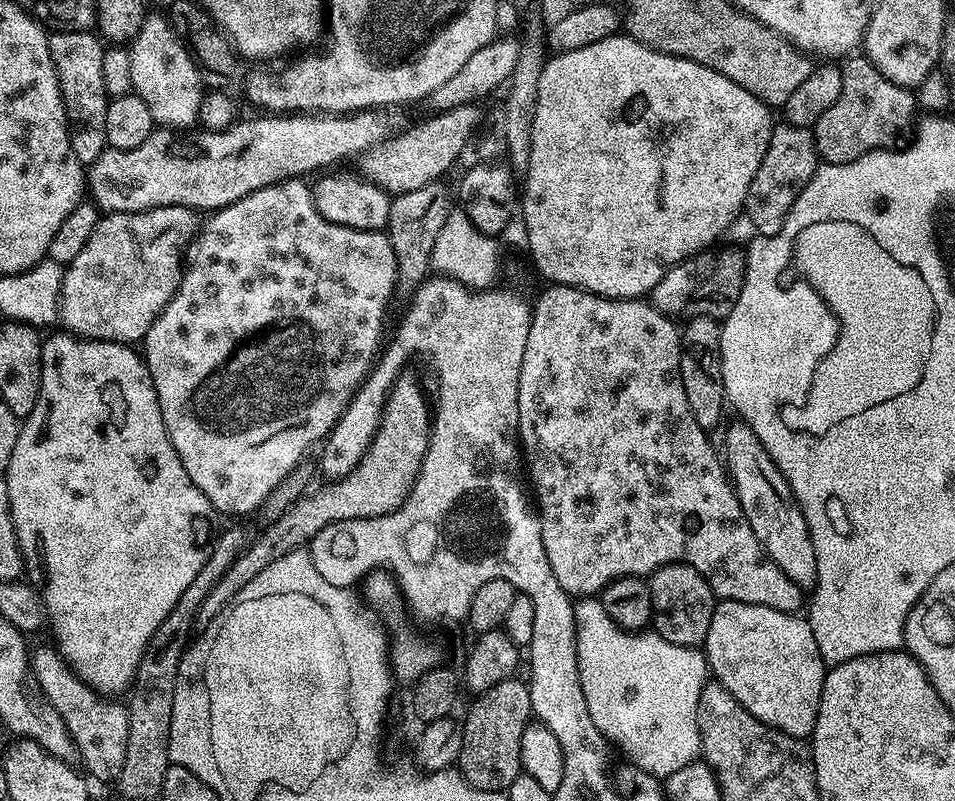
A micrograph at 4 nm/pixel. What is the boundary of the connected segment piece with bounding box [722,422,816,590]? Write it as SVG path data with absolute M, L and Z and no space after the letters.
M735 422L728 429L725 427L722 459L736 491L738 502L750 522L750 530L754 530L754 538L767 552L768 557L777 564L788 578L800 588L808 590L816 583L816 559L814 558L814 542L810 538L810 530L806 526L806 518L802 514L796 495L790 490L782 470L774 462L770 454L766 454L766 446L758 442L758 434L750 430L743 422Z

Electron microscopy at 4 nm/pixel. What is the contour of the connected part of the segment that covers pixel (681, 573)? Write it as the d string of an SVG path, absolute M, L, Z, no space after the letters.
M664 564L647 577L647 581L652 599L651 627L659 636L666 638L666 642L674 642L674 646L700 648L708 636L718 603L708 584L708 577L689 564Z

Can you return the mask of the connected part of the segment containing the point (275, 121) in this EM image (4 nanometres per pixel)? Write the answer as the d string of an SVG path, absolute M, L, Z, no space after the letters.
M387 111L260 114L257 120L233 122L223 132L173 131L160 126L134 150L105 148L95 162L87 165L86 188L104 214L145 212L166 206L193 210L225 208L251 192L284 180L307 177L307 172L331 169L339 165L339 160L359 157L383 143L390 136L384 112Z

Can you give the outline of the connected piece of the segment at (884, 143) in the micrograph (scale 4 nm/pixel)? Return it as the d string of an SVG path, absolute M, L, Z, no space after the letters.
M854 54L852 72L840 68L842 94L836 108L836 164L849 164L862 154L879 148L898 150L898 140L890 140L894 130L906 124L908 118L918 118L918 105L911 88L903 88L886 78L863 54Z

